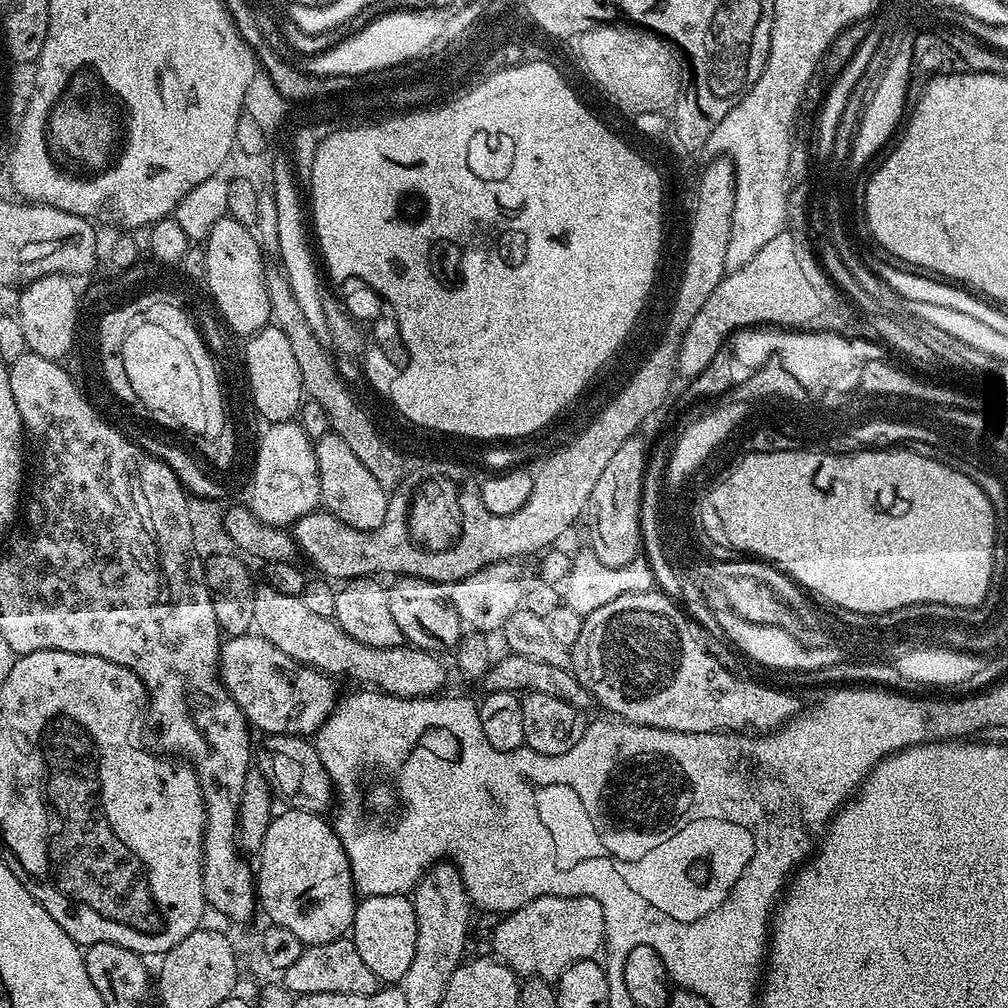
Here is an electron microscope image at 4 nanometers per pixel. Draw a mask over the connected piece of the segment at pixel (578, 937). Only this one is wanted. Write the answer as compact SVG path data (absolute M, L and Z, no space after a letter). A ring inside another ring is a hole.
M539 896L530 901L525 908L507 913L490 932L490 938L492 938L493 948L491 951L504 963L510 965L517 977L555 982L571 964L593 959L597 955L596 951L604 948L602 906L598 906L594 898L585 896Z

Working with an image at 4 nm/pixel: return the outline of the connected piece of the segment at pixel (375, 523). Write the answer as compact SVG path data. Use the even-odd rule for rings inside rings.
M331 430L315 441L314 445L320 479L320 504L339 520L346 522L346 526L367 532L382 526L389 493L380 485L378 478L374 478L374 474L362 466L358 454L354 454L354 450L350 450L350 446L346 446L346 442L342 442L342 438L338 438L338 434Z

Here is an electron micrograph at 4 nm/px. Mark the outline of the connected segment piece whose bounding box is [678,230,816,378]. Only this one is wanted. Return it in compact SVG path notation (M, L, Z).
M788 230L779 232L766 246L750 258L756 266L742 266L731 269L722 282L706 298L706 306L694 314L694 322L684 332L680 340L678 372L684 378L702 374L710 366L710 358L725 347L726 341L720 336L722 332L731 337L741 329L753 326L776 326L779 320L808 320L816 312L816 292L808 288L800 264L796 264L796 252L792 252L792 240L788 240Z

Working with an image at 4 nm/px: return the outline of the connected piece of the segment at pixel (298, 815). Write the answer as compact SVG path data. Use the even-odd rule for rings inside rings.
M288 808L284 813L273 815L266 830L266 838L258 850L258 904L269 917L271 923L286 926L286 930L298 934L302 942L321 944L341 939L351 929L356 913L358 893L356 883L352 881L352 867L346 850L338 838L335 827L324 821L323 815L315 812L303 812L297 808Z

